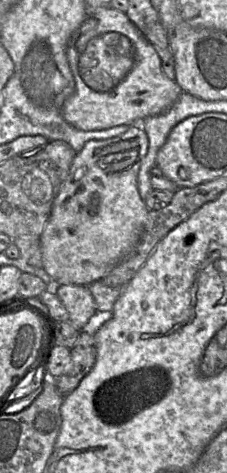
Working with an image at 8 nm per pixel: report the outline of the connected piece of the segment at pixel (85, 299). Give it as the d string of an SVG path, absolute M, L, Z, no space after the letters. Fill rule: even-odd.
M55 285L54 293L66 308L69 322L79 331L84 329L96 312L95 300L88 287L83 285Z

